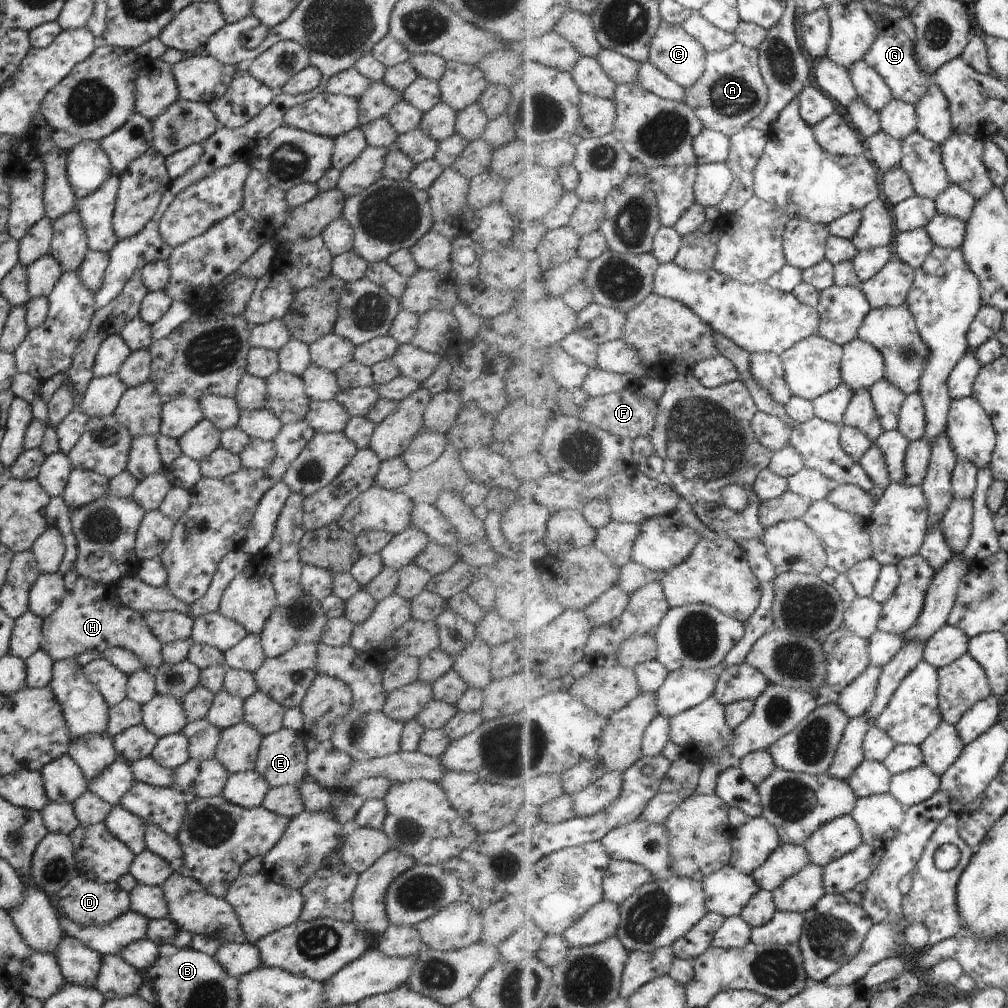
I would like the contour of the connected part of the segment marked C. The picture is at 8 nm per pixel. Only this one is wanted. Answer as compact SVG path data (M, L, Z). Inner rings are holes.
M664 21L651 45L650 61L688 89L707 72L707 49L680 24Z

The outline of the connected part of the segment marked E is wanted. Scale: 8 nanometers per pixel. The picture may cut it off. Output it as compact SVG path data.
M282 728L273 734L263 738L255 772L258 772L270 787L282 787L283 785L300 785L308 779L307 772L307 747L304 745L302 733Z

